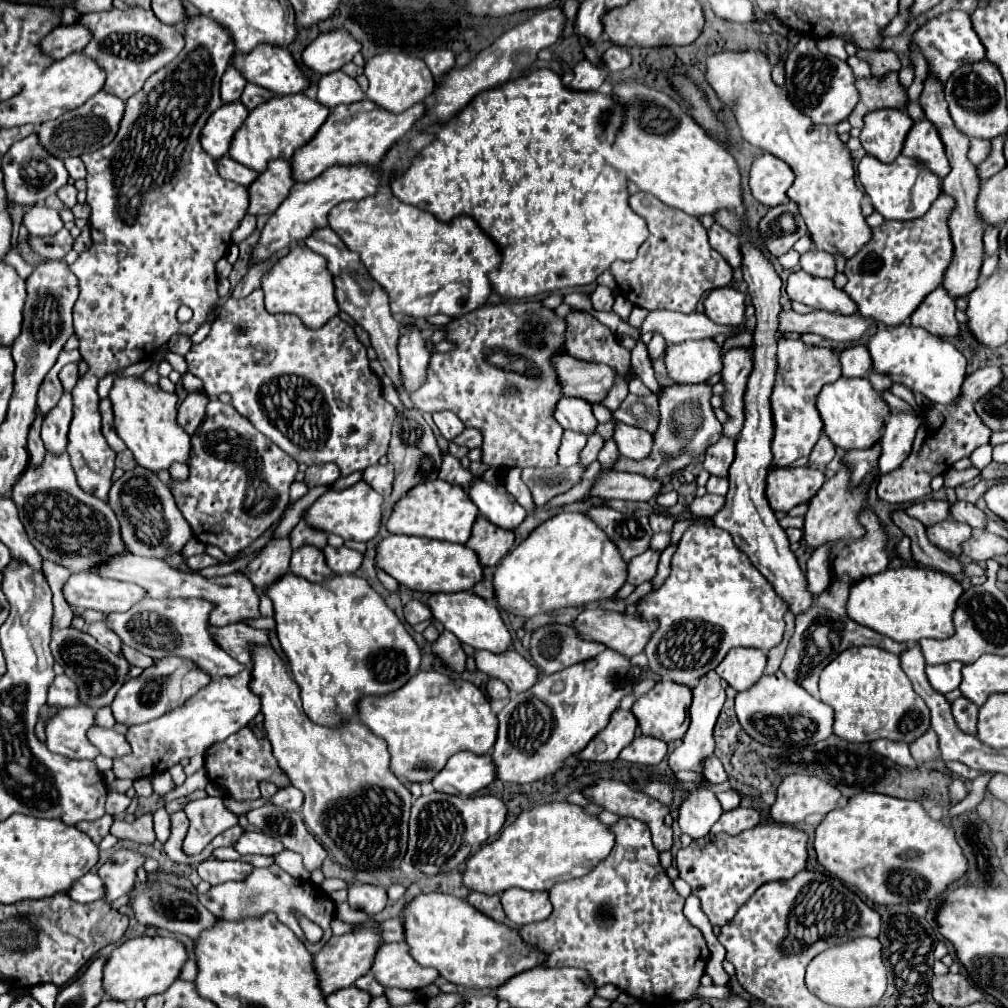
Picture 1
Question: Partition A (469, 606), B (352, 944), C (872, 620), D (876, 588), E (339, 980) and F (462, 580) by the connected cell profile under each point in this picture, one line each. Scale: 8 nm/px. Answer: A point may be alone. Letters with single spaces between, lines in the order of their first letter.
A
B E
C D
F

